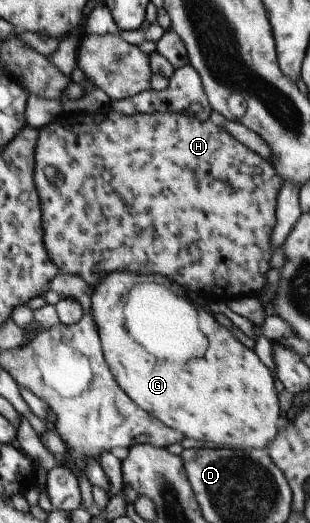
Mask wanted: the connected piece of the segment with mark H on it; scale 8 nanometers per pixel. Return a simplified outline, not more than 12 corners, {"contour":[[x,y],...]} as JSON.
{"contour":[[180,112],[37,131],[46,255],[95,288],[267,285],[283,181]]}

